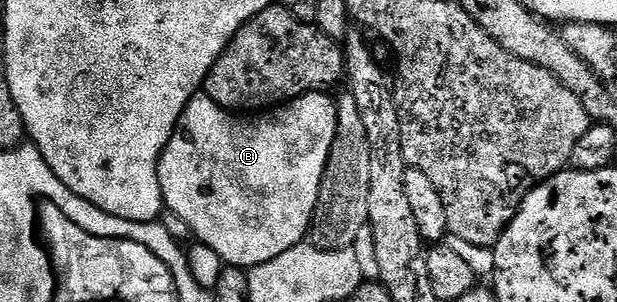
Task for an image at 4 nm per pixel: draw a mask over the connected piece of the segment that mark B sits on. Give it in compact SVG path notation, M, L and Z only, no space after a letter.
M329 92L309 93L303 97L297 97L284 105L271 108L269 111L259 112L257 115L239 115L237 112L218 105L205 95L192 98L188 107L182 112L178 120L178 128L174 130L172 139L166 144L166 152L159 162L159 173L162 183L162 199L167 210L170 209L198 236L197 240L207 245L212 251L216 251L218 258L227 266L247 271L257 270L259 265L268 263L284 251L303 244L307 240L306 232L312 229L314 213L318 210L318 197L322 194L322 181L326 178L326 165L330 162L330 152L333 151L338 140L338 103Z

